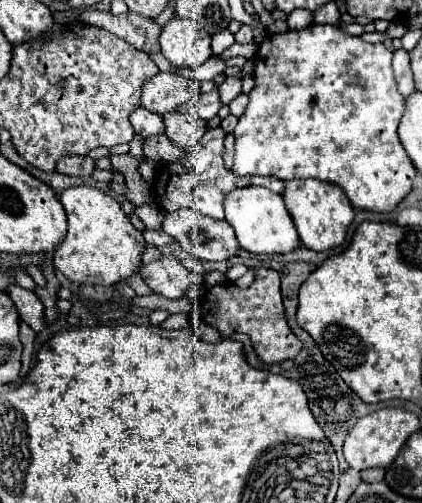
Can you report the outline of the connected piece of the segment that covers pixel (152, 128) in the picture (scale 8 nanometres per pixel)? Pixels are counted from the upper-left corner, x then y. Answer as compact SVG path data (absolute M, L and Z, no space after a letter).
M141 104L135 108L135 112L131 112L129 120L131 120L135 132L141 134L143 138L153 136L153 134L163 134L163 132L165 132L163 116L155 116L153 112L147 112Z

